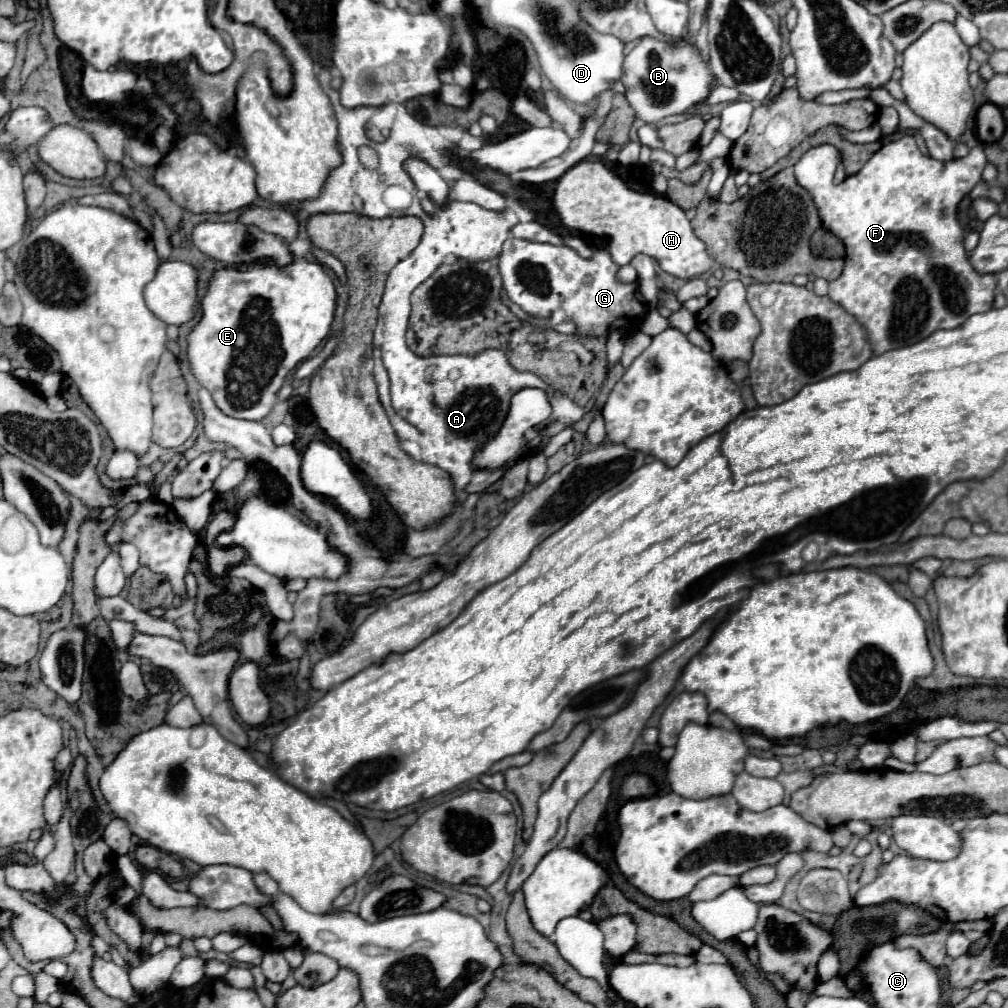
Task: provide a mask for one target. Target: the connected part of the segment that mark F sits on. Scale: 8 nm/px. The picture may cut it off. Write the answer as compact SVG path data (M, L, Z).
M904 135L898 141L886 143L864 163L858 173L848 175L838 185L834 185L838 149L832 145L818 145L806 151L794 165L796 181L814 199L822 229L842 239L846 245L846 265L842 277L830 283L828 297L834 303L840 303L850 315L858 319L858 323L864 325L876 355L914 345L938 329L954 329L970 315L992 309L996 275L980 275L972 269L964 251L964 231L956 219L958 203L982 179L986 163L988 161L980 145L970 149L970 153L962 159L938 161L922 155L914 137Z

